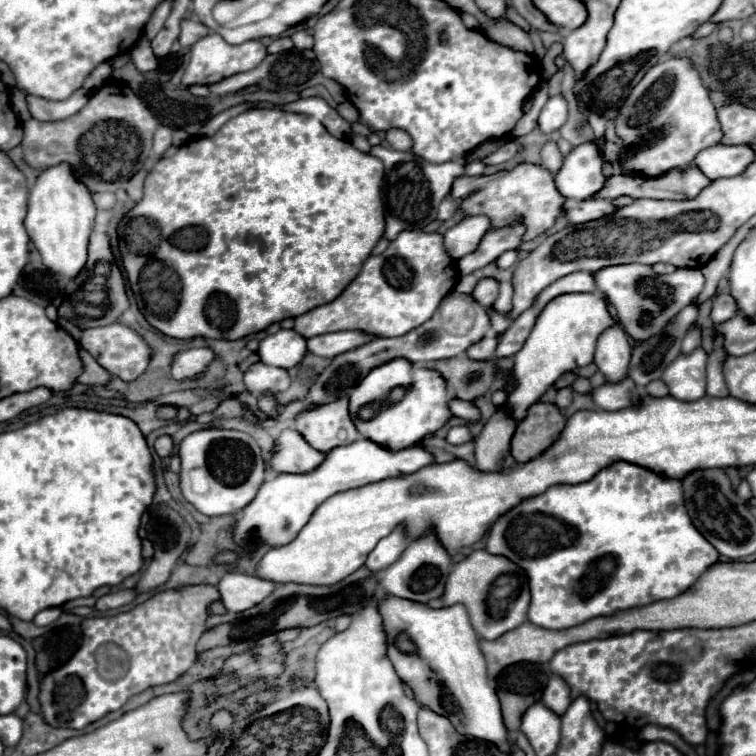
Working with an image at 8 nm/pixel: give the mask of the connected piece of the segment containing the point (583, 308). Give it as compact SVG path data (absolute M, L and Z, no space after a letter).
M566 293L552 299L526 339L524 347L514 355L512 389L506 405L502 407L510 419L522 421L532 403L536 403L556 381L568 371L576 371L594 361L594 345L598 337L616 325L616 319L608 313L606 301L598 293Z

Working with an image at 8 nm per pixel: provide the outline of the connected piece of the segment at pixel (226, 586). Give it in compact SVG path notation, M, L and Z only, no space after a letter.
M224 573L216 587L220 591L220 601L224 607L228 611L240 613L268 597L274 589L274 583L246 573Z

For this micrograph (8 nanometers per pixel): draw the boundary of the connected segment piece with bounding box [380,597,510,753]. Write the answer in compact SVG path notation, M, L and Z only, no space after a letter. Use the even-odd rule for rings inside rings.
M390 597L380 603L380 613L384 617L384 629L388 633L388 657L400 681L412 689L414 699L422 707L438 715L448 715L458 733L472 739L488 741L498 751L510 753L508 731L502 723L500 713L500 701L488 679L486 659L480 651L480 639L474 635L474 629L470 627L466 609L430 609L422 603L410 603L406 599ZM442 685L444 691L454 699L458 707L456 713L448 713L442 707Z

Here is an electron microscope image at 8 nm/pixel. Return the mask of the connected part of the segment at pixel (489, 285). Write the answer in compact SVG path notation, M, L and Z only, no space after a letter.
M480 279L472 291L472 297L482 305L482 307L490 307L494 305L496 297L498 297L498 283L496 279Z

